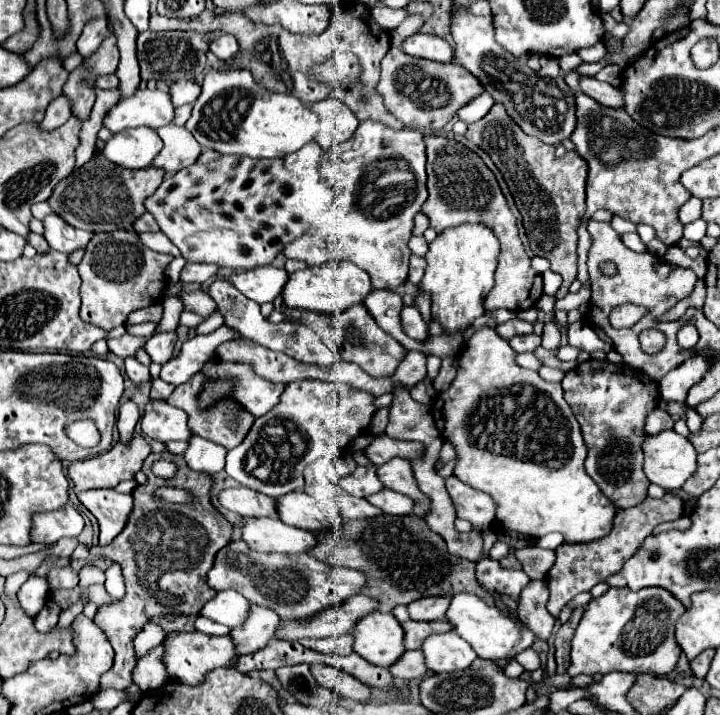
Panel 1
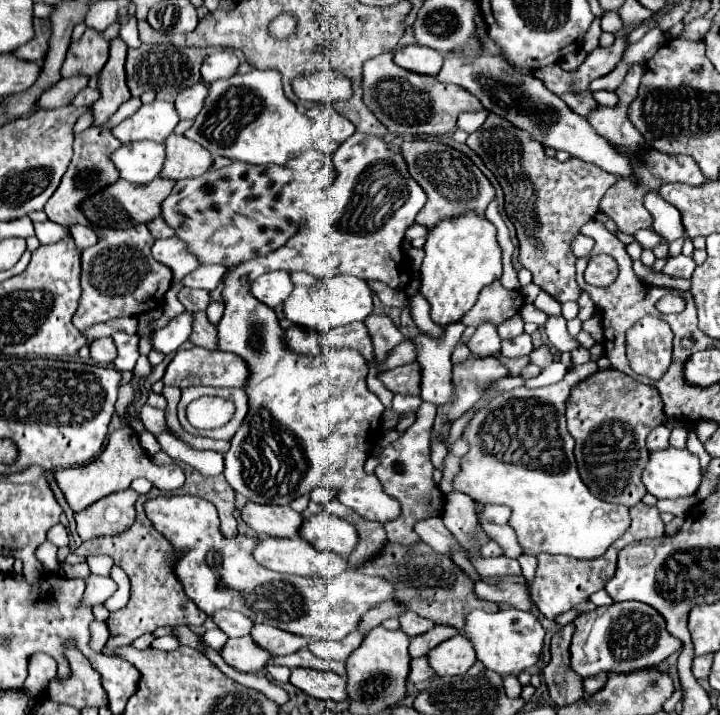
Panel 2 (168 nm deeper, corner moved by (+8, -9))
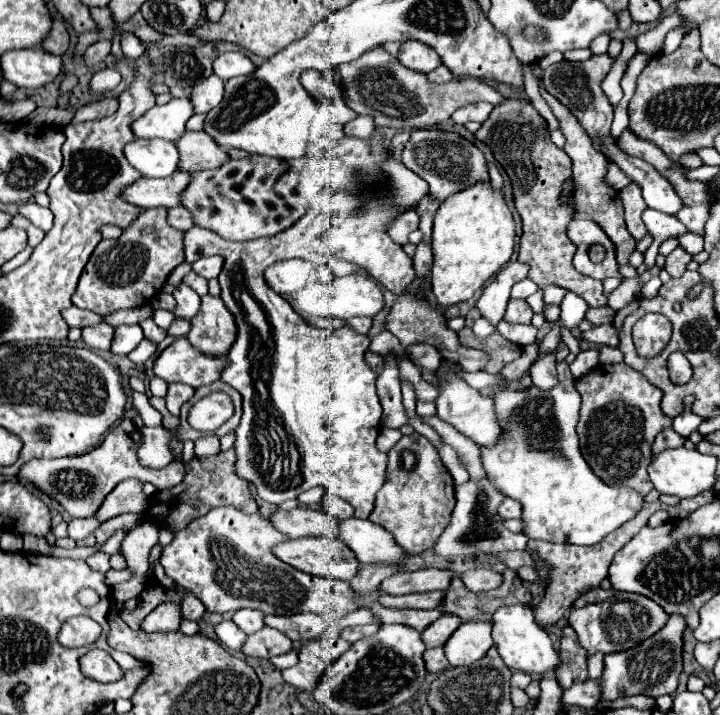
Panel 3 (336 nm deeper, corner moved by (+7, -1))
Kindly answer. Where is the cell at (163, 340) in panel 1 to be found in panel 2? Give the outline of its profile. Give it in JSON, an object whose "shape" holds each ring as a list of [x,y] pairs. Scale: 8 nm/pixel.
{"shape":[[[183,311],[175,321],[171,321],[171,325],[167,325],[165,329],[157,329],[151,335],[151,345],[155,351],[169,355],[189,339],[189,333],[191,333],[191,313]]]}

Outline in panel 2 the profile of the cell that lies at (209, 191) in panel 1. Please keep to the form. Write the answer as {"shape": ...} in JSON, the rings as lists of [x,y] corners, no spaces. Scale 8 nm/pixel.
{"shape":[[[233,161],[223,169],[207,171],[199,177],[177,181],[173,191],[163,199],[161,217],[175,231],[175,235],[185,241],[187,251],[195,255],[199,263],[219,263],[231,269],[241,265],[243,261],[277,251],[299,231],[301,211],[295,203],[293,187],[287,181],[293,181],[293,173],[287,167],[249,165],[243,161]]]}

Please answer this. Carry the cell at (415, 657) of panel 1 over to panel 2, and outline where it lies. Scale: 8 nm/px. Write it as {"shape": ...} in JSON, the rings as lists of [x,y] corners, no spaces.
{"shape":[[[417,657],[417,659],[411,659],[411,669],[409,669],[407,681],[409,683],[421,683],[421,681],[429,679],[433,673],[435,671],[429,667],[427,657]]]}

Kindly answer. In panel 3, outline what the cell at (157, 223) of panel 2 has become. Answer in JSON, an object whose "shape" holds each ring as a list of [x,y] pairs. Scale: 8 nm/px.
{"shape":[[[184,205],[172,207],[168,211],[168,223],[176,229],[182,229],[182,231],[188,231],[190,227],[194,227],[194,219],[190,219],[190,217],[192,217],[192,213]]]}

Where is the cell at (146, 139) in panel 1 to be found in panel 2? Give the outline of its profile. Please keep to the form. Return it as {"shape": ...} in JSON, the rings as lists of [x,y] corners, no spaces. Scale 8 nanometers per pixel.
{"shape":[[[135,141],[123,143],[113,155],[119,177],[131,183],[149,183],[153,181],[165,161],[165,149],[155,141]]]}

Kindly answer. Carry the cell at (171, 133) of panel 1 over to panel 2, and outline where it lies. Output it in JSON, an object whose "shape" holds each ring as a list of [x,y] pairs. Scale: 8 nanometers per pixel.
{"shape":[[[169,135],[163,145],[167,151],[167,159],[161,169],[161,177],[165,179],[179,181],[199,177],[213,163],[211,153],[207,153],[207,149],[203,149],[195,141],[187,141],[183,135]]]}

